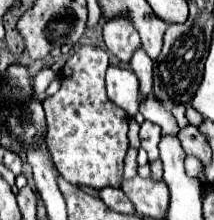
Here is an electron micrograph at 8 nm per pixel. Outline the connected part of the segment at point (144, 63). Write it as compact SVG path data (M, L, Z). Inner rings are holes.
M142 47L136 49L136 53L130 59L130 67L136 73L140 81L140 95L148 95L152 91L152 59L146 55Z

